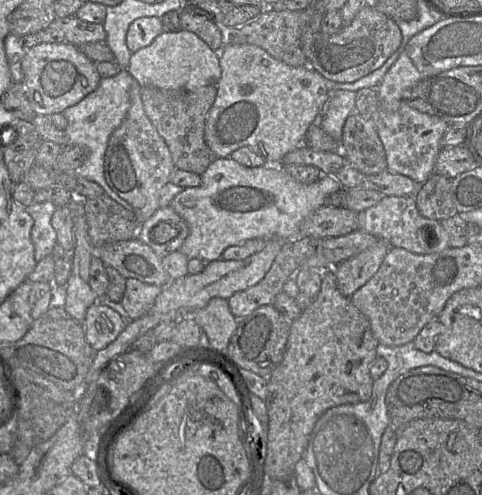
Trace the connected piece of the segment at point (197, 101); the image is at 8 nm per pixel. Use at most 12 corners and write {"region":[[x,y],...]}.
{"region":[[216,84],[142,87],[145,112],[176,168],[201,176]]}

